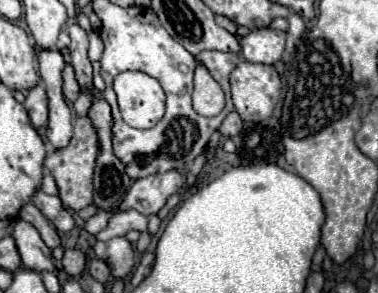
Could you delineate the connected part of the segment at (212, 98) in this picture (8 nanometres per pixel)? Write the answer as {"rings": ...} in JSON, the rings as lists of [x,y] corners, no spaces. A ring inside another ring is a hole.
{"rings":[[[196,70],[194,74],[192,100],[194,100],[194,110],[202,116],[216,116],[224,108],[224,92],[206,70]]]}

